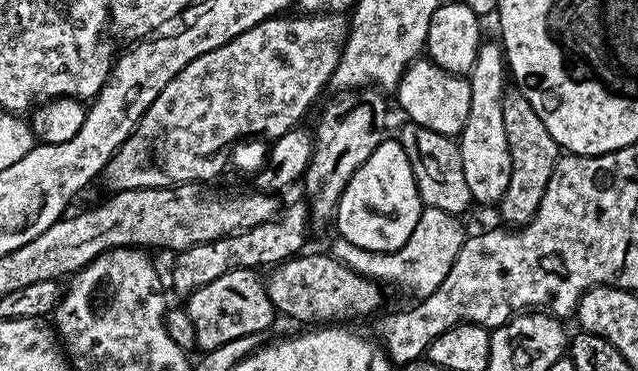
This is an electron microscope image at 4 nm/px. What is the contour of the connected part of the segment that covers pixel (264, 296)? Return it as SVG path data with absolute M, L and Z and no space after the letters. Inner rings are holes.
M236 268L187 297L187 311L194 324L196 347L202 353L215 350L223 346L223 342L232 342L247 334L268 333L268 328L273 324L275 309L269 291L265 288L265 280L257 277L257 274L252 268Z

